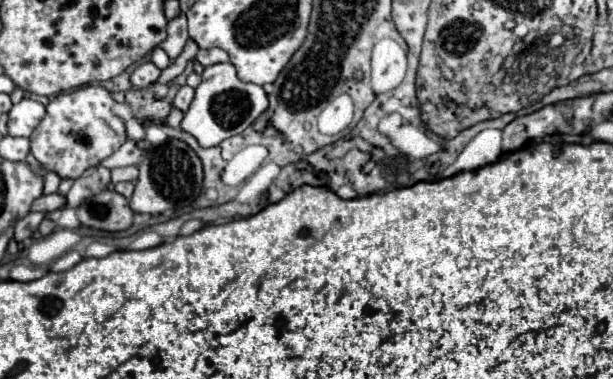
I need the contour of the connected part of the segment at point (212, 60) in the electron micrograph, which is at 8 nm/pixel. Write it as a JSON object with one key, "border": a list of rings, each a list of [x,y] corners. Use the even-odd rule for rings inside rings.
{"border":[[[210,48],[210,50],[198,50],[196,62],[200,62],[202,66],[212,66],[212,64],[220,64],[228,60],[228,54],[222,48]]]}

